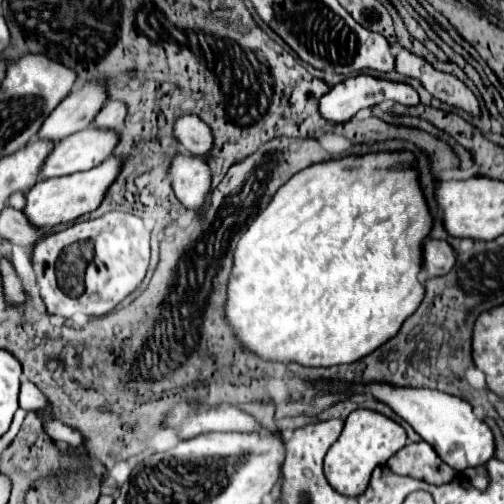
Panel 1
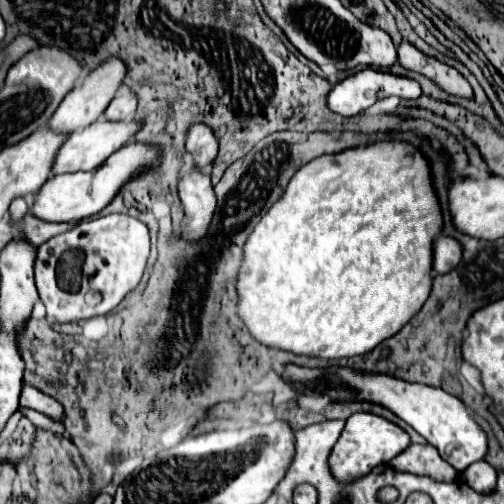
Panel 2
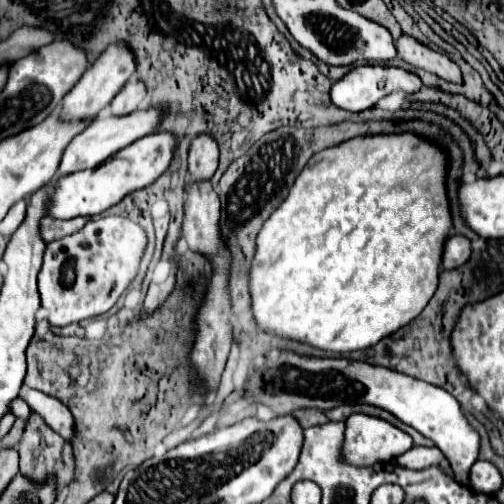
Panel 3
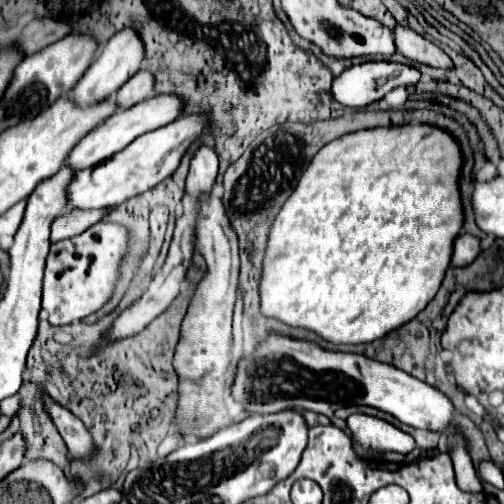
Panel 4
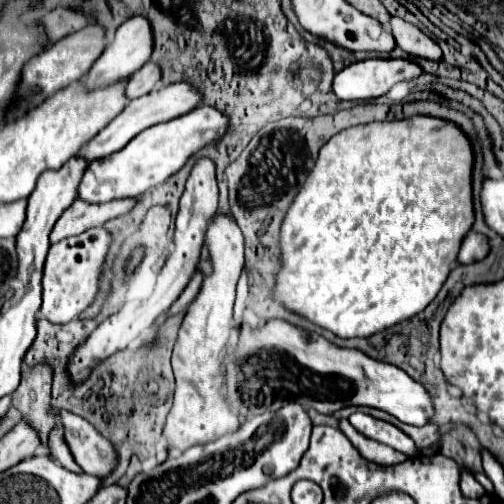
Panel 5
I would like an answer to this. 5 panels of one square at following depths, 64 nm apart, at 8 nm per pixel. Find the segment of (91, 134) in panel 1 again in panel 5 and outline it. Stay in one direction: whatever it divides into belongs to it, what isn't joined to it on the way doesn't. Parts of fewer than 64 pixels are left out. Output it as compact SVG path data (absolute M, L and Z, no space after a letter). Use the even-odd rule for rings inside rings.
M170 84L170 86L164 86L164 88L152 90L150 94L128 102L124 106L124 110L106 128L102 128L90 142L86 142L86 146L78 152L78 158L84 158L88 164L94 162L94 160L102 160L102 158L122 150L142 130L146 130L150 126L156 126L160 122L174 120L174 116L182 116L184 112L190 112L192 108L196 108L200 104L200 100L202 100L200 94L194 88L190 88L188 84Z

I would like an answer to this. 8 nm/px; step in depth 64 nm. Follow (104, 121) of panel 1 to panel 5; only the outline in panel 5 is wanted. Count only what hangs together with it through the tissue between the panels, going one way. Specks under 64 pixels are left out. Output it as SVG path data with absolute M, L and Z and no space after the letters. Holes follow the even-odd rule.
M146 62L126 82L126 98L136 100L136 98L152 92L158 86L160 86L160 68L156 64L152 64L152 62Z

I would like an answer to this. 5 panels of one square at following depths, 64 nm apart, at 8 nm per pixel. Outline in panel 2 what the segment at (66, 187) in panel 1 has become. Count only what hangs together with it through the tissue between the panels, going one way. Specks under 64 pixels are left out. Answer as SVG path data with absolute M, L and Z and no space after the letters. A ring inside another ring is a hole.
M126 144L118 152L114 152L100 168L94 168L90 172L74 172L74 174L60 174L52 176L38 192L34 198L34 204L30 208L30 214L46 220L46 222L78 222L82 218L88 218L92 214L98 214L112 198L116 192L122 188L122 184L132 176L138 174L140 168L152 166L158 162L158 154L154 148L146 144Z

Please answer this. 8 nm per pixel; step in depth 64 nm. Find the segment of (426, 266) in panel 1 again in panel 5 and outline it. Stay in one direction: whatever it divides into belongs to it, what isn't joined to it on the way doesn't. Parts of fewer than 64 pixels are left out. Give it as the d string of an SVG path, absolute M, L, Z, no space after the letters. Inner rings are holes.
M468 232L462 240L460 252L458 252L458 262L460 264L472 264L482 260L488 254L488 238L476 232Z

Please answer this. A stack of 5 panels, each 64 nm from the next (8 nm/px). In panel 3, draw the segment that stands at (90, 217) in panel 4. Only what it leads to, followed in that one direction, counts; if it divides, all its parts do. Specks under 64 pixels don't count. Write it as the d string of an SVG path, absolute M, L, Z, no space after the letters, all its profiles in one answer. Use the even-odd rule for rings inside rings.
M42 218L40 220L40 236L44 242L58 240L62 236L78 232L90 218L72 218L72 220L52 220L52 218Z

